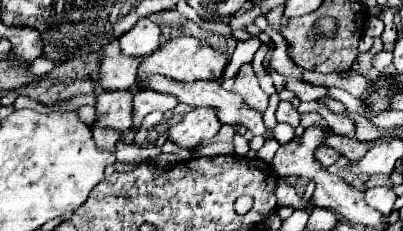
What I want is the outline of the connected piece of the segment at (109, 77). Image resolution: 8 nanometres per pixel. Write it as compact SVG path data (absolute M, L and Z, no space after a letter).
M117 54L113 58L101 60L99 84L103 90L127 90L137 82L137 66L143 58L127 58Z

